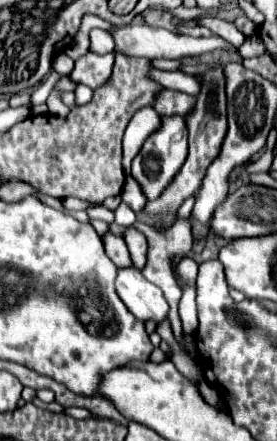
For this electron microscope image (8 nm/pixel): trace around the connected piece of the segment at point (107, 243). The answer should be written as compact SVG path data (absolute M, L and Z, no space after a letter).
M108 231L108 233L102 235L102 243L104 243L106 255L114 261L116 267L128 267L128 265L132 265L128 247L126 247L126 243L124 243L122 237L118 237L118 235L114 235L114 233Z

